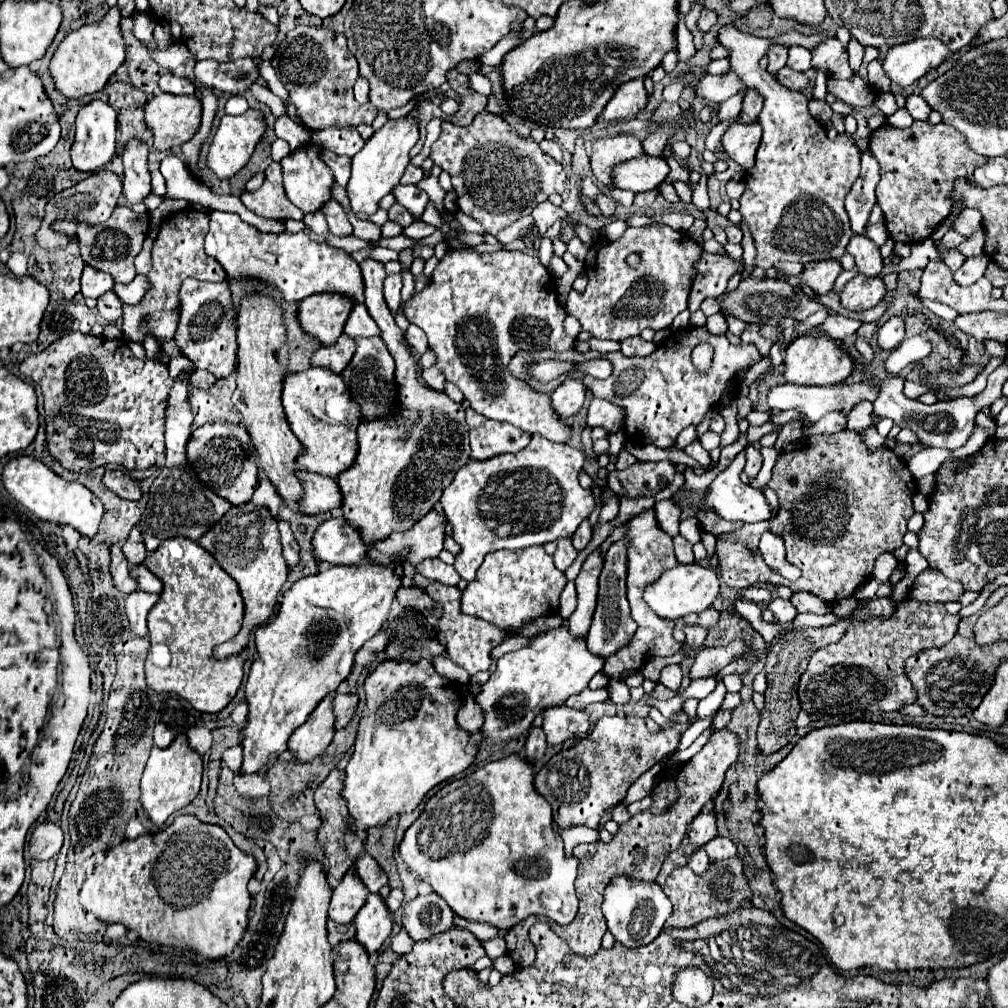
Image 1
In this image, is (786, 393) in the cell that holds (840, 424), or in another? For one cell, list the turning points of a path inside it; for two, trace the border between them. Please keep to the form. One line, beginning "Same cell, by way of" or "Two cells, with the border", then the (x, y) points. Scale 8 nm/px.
Two cells, with the border (809, 424), (815, 424), (819, 422), (819, 420), (821, 420), (823, 416), (832, 411), (839, 411), (840, 413), (843, 413), (845, 415)

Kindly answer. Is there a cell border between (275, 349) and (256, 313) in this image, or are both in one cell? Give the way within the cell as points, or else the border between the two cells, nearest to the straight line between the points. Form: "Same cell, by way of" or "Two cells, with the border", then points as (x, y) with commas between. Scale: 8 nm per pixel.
Same cell, by way of (255, 335)

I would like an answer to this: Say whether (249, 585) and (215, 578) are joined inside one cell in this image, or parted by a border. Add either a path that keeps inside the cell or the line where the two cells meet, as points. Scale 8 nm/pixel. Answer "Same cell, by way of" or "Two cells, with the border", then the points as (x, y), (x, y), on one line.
Two cells, with the border (198, 543), (203, 548), (206, 548), (214, 556), (214, 559), (217, 560), (219, 566), (237, 582), (244, 604), (242, 624)

